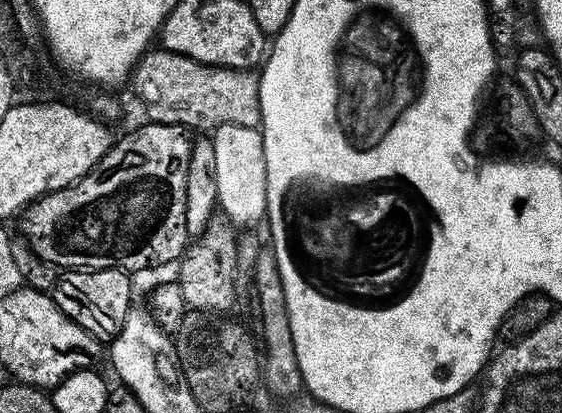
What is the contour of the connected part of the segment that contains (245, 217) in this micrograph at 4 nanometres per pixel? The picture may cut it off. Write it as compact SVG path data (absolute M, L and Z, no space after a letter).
M225 124L214 131L213 141L217 158L218 205L227 209L226 217L236 227L254 227L254 222L258 218L260 221L267 212L267 173L260 131L250 126Z

